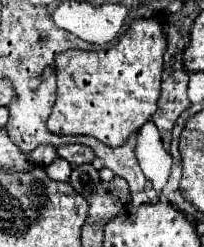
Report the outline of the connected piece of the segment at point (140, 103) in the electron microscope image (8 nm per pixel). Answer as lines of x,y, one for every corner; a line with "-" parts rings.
135,19
115,47
105,51
69,49
57,55
57,101
47,129
55,135
91,135
109,147
123,145
157,109
165,47
167,41
157,19

